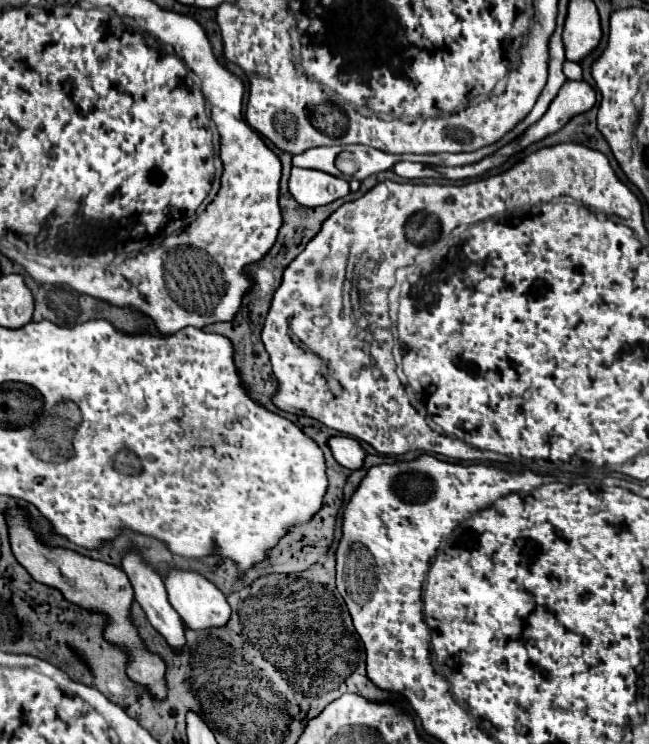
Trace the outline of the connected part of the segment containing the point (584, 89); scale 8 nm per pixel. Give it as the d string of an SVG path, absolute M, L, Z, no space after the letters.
M567 81L567 83L559 89L555 101L549 105L547 113L545 113L535 125L531 125L531 127L529 127L521 137L517 137L513 143L505 145L503 149L499 149L497 153L485 157L483 161L479 161L479 163L475 163L475 165L463 165L463 167L431 167L431 165L423 165L423 163L403 161L403 163L397 163L397 165L393 167L393 171L395 171L399 177L403 177L403 179L423 179L423 177L433 177L433 179L451 179L451 181L459 181L459 179L481 177L481 175L485 175L489 169L501 167L511 155L515 155L515 153L519 153L519 151L523 151L525 147L529 147L529 145L541 141L541 139L545 139L547 135L557 133L559 129L563 129L563 125L565 125L571 117L589 111L589 109L595 105L595 101L597 101L597 93L595 93L595 89L593 89L589 83L585 83L585 81Z

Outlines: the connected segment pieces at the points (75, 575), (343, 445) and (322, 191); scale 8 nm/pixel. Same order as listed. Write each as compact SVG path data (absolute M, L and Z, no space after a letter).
M9 509L7 511L7 523L9 523L9 537L11 537L11 549L15 559L29 571L29 575L49 587L55 587L63 593L63 597L87 611L103 613L107 617L107 625L103 629L103 637L111 641L111 645L119 645L129 657L127 661L127 675L131 681L143 685L153 699L163 701L167 699L167 683L165 683L165 661L151 653L139 635L137 627L131 619L131 603L133 603L133 587L127 579L127 575L109 563L93 561L85 555L79 555L75 551L59 549L59 547L47 547L37 541L35 533L29 529L25 511L21 509Z
M337 435L337 437L329 439L329 445L331 445L331 451L333 451L333 457L343 467L347 467L351 471L357 471L357 469L363 467L363 463L365 463L365 449L361 447L361 443L357 439Z
M291 169L289 191L295 201L303 207L321 207L349 193L349 183L345 179L333 177L315 169Z

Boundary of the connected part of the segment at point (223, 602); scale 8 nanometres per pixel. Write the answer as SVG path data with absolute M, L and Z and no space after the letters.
M171 571L165 579L165 587L167 587L169 603L181 615L187 629L193 629L193 631L203 631L203 629L213 629L213 627L219 629L219 627L225 627L227 621L231 619L231 607L225 595L211 581L207 581L205 577L197 573Z

